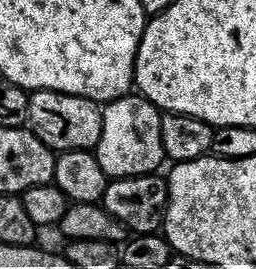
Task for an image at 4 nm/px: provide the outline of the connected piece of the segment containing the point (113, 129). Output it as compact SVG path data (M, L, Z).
M139 95L119 97L103 106L102 135L94 152L102 171L106 171L109 179L156 173L159 165L165 164L160 114L161 110Z

